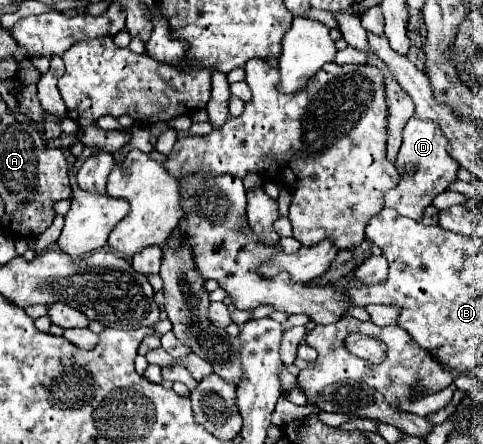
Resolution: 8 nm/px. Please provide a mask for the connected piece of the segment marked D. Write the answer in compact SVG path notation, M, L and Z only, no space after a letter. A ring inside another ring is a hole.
M417 117L409 119L409 123L403 129L403 145L397 153L397 171L401 175L401 181L395 189L385 193L385 207L395 209L399 215L421 221L425 207L433 203L433 199L451 185L451 181L457 179L459 163L447 153L447 139L443 137L441 129L433 121L421 121ZM411 165L415 171L411 175L405 175L403 169Z

